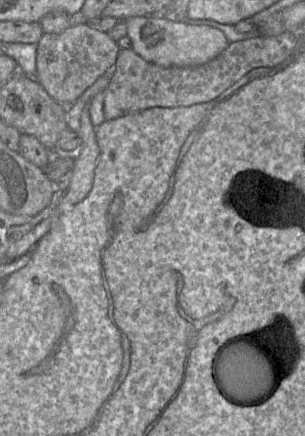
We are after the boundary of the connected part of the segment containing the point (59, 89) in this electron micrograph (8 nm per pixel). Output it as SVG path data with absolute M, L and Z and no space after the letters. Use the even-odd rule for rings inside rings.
M92 22L69 27L59 34L44 33L37 44L36 80L63 106L71 106L99 77L110 73L120 47Z

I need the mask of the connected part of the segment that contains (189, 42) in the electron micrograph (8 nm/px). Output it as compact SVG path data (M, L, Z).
M135 16L125 20L132 50L144 60L162 67L194 67L205 64L230 44L222 31L210 26L189 25L164 18Z

